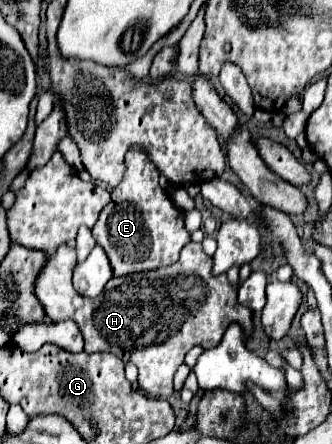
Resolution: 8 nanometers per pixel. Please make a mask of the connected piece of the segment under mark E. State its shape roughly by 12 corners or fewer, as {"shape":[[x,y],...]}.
{"shape":[[146,154],[92,228],[114,276],[170,266],[184,212]]}

